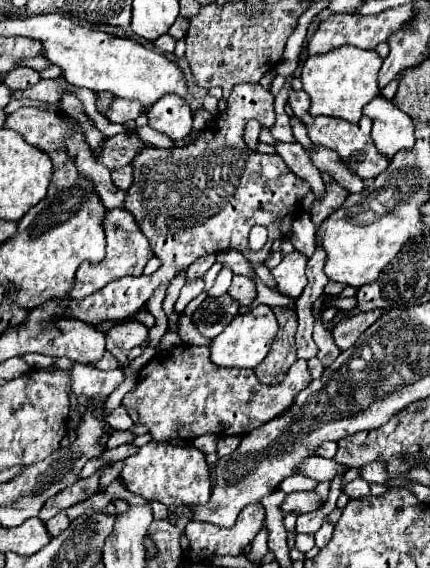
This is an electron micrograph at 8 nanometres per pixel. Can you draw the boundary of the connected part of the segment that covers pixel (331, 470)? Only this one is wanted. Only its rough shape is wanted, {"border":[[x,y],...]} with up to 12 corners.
{"border":[[315,455],[301,461],[295,473],[331,481],[345,471],[333,459]]}

